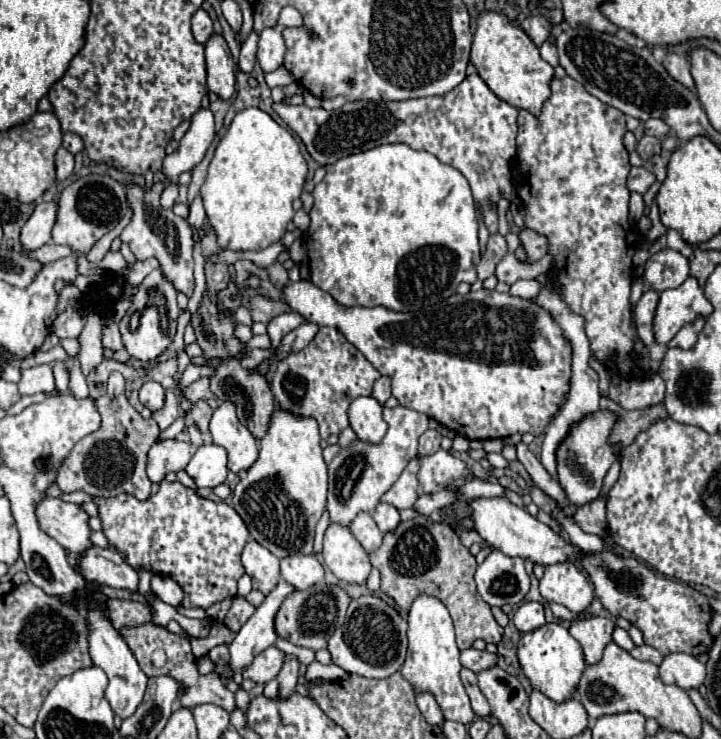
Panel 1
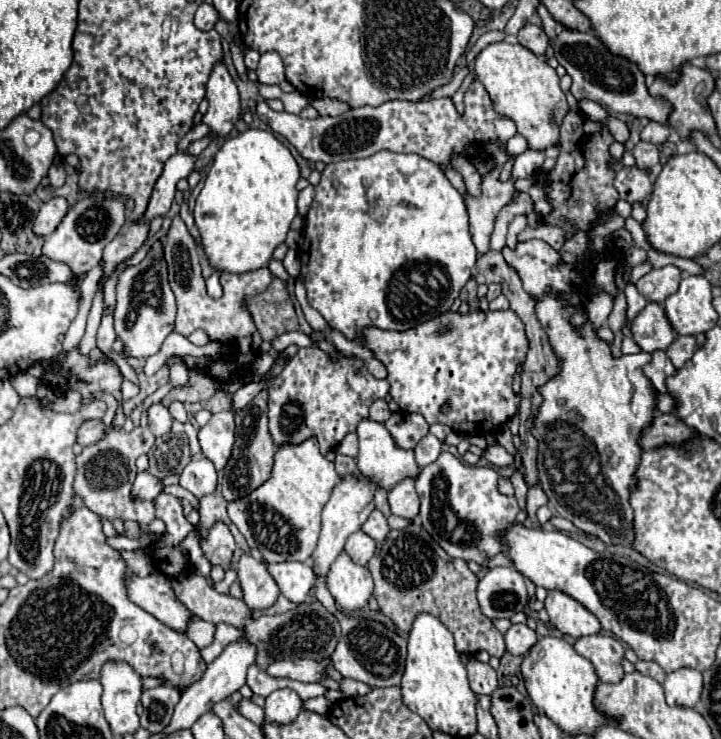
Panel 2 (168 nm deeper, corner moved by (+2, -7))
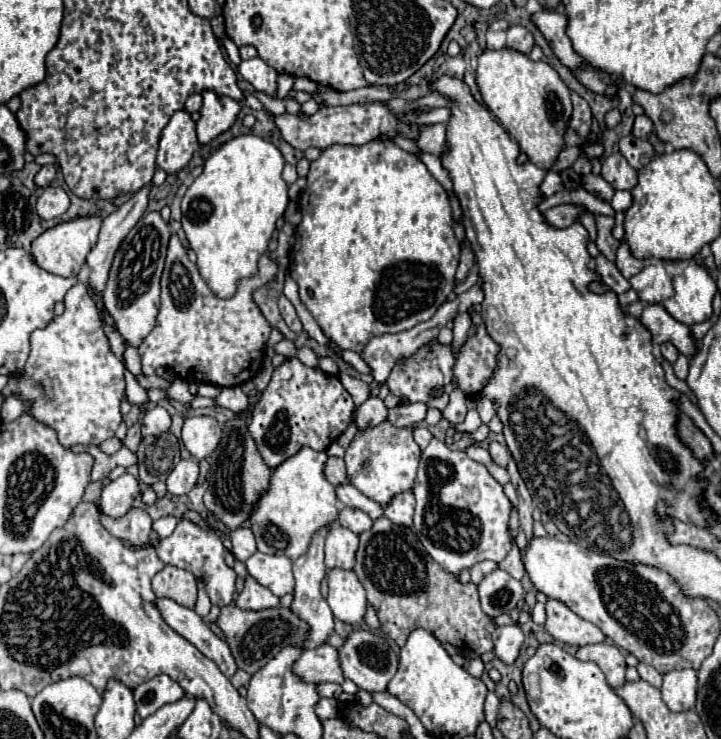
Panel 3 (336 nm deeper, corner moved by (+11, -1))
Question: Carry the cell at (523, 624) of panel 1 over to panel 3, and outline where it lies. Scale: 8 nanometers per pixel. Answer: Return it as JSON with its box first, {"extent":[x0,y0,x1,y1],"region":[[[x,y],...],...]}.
{"extent":[492,626,524,664],"region":[[[498,626],[492,634],[492,642],[496,658],[504,664],[514,664],[524,644],[524,632],[520,630],[520,626]]]}

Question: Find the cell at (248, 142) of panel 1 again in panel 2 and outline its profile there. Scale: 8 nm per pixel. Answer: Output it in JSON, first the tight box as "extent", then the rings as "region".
{"extent":[193,128,299,272],"region":[[[249,128],[233,138],[227,138],[225,144],[213,158],[211,170],[207,174],[205,186],[197,196],[197,204],[193,210],[195,224],[199,228],[205,254],[213,268],[223,272],[251,272],[269,264],[273,250],[285,242],[289,226],[297,216],[297,182],[299,182],[299,166],[289,152],[271,132]]]}

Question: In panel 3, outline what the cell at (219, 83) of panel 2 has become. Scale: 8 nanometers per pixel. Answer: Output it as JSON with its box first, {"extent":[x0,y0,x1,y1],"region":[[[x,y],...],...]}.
{"extent":[196,92,240,144],"region":[[[202,92],[202,96],[204,104],[200,110],[196,132],[198,132],[198,142],[208,144],[236,122],[236,116],[240,112],[240,102],[228,96],[216,96],[212,92]]]}

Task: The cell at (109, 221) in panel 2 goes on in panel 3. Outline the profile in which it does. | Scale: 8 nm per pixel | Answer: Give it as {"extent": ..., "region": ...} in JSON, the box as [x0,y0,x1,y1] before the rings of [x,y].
{"extent":[32,216,100,276],"region":[[[90,216],[90,218],[76,218],[70,222],[62,222],[50,230],[46,230],[44,234],[40,234],[34,242],[32,242],[32,256],[36,260],[36,264],[52,274],[58,276],[76,276],[80,272],[80,268],[86,262],[88,252],[92,250],[92,246],[98,240],[98,230],[100,230],[100,218],[98,216]]]}

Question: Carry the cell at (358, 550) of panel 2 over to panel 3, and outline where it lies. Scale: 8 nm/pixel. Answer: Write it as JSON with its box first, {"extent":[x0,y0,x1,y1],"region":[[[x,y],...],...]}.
{"extent":[324,526,358,570],"region":[[[334,526],[328,536],[326,536],[326,546],[324,546],[324,564],[328,570],[342,568],[342,570],[352,570],[354,566],[354,554],[358,546],[358,536],[352,534],[352,530]]]}

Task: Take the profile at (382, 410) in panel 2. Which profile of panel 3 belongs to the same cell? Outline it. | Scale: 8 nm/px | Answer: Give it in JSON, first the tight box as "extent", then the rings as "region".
{"extent":[356,396,388,430],"region":[[[376,396],[376,398],[368,398],[356,412],[356,424],[358,430],[366,430],[372,426],[378,426],[380,422],[384,422],[388,416],[388,408],[384,406],[384,402]]]}

